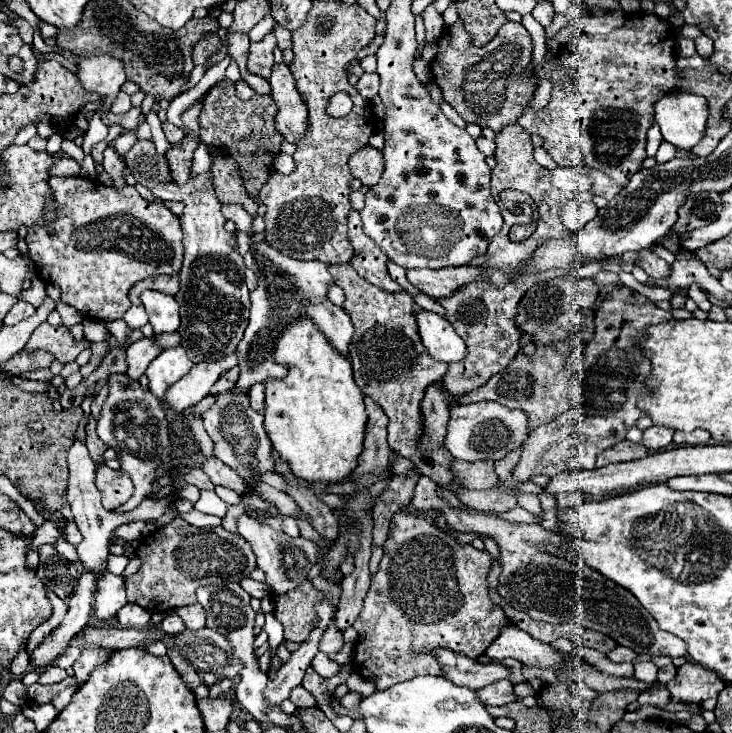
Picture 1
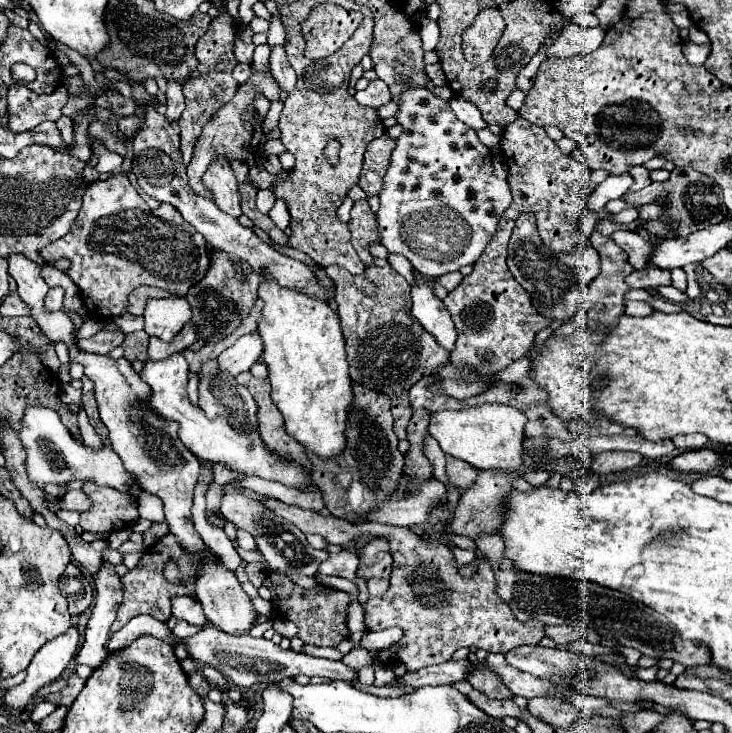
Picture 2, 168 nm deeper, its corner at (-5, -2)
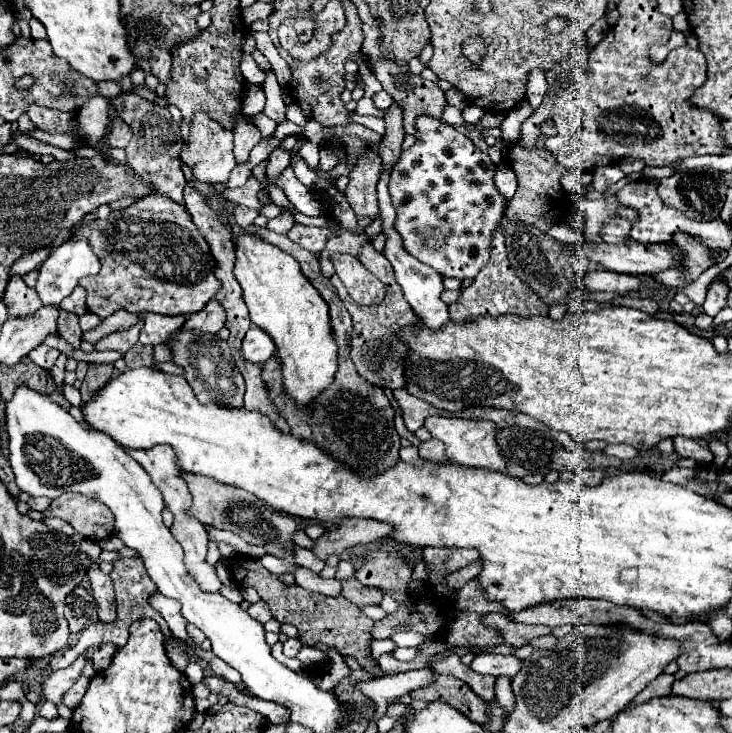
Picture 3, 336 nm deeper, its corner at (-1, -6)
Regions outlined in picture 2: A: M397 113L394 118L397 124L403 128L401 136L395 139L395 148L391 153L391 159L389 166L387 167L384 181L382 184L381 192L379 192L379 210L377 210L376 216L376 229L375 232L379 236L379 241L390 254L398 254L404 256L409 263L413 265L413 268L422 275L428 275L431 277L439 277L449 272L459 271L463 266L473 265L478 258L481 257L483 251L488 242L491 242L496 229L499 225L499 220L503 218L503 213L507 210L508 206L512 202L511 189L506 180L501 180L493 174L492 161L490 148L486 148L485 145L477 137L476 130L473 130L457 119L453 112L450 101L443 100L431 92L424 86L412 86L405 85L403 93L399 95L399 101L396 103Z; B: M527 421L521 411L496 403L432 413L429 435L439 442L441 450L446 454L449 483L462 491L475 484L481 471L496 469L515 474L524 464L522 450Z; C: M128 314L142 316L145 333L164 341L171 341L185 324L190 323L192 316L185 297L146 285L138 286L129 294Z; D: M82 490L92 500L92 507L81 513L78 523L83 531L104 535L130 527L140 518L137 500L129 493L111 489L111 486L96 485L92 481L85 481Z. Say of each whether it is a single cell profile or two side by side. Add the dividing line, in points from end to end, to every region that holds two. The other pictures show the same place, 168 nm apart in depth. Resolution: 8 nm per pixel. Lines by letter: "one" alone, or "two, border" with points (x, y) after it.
A: one
B: two, border (446, 455), (449, 454), (455, 458), (467, 461), (472, 466), (481, 470)
C: two, border (172, 295), (149, 298), (145, 302), (142, 315)
D: one

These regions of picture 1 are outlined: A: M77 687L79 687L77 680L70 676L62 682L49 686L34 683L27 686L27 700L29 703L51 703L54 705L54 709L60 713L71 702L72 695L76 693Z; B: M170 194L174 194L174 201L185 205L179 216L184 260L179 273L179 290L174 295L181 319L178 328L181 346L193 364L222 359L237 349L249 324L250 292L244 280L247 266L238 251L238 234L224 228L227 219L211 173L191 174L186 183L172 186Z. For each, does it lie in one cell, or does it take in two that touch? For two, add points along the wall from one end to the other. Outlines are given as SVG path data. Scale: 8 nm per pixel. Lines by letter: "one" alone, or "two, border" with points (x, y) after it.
A: two, border (76, 687), (68, 686), (62, 689), (51, 702)
B: one

